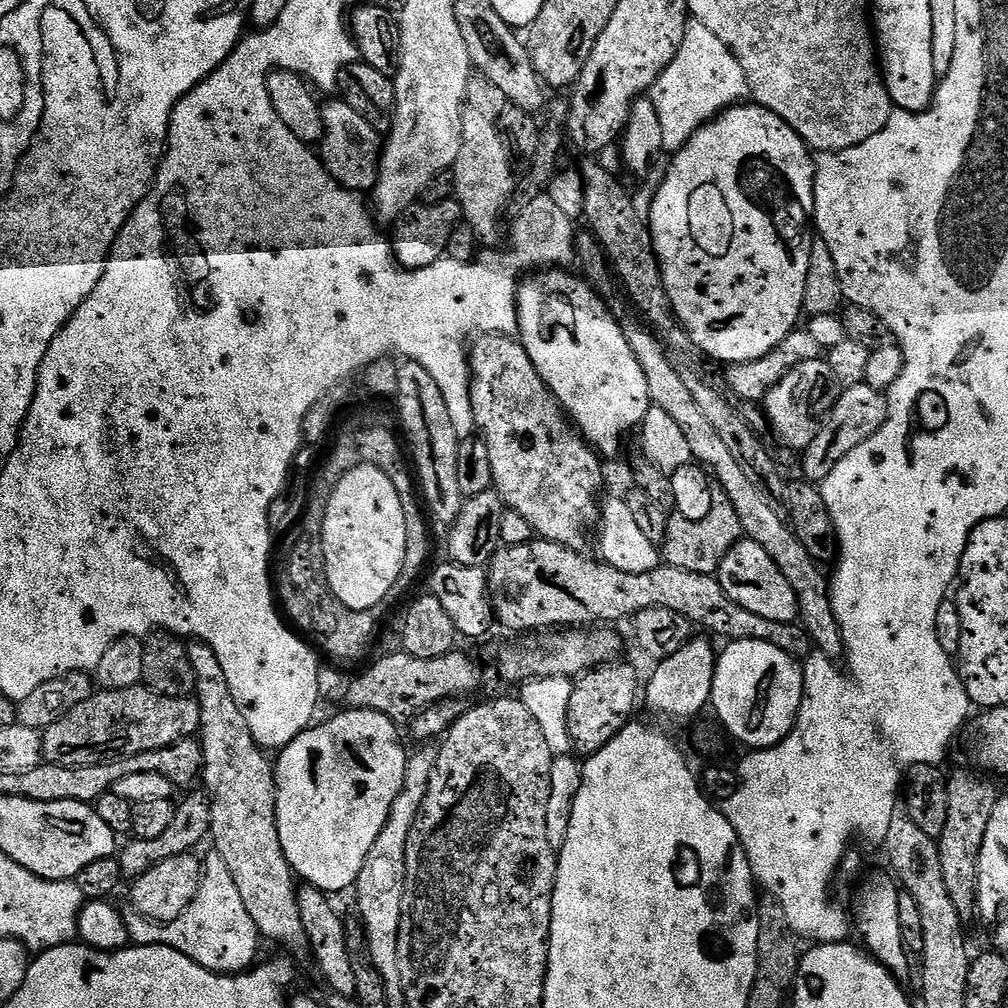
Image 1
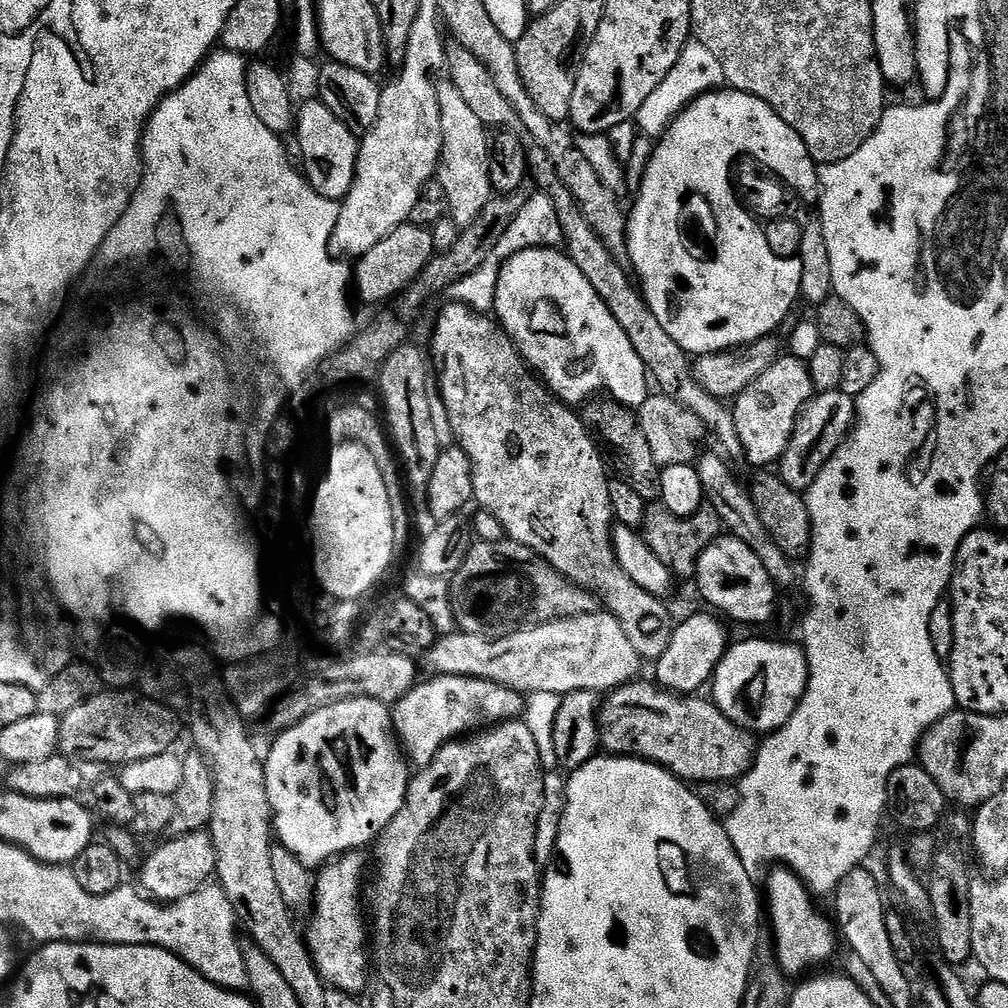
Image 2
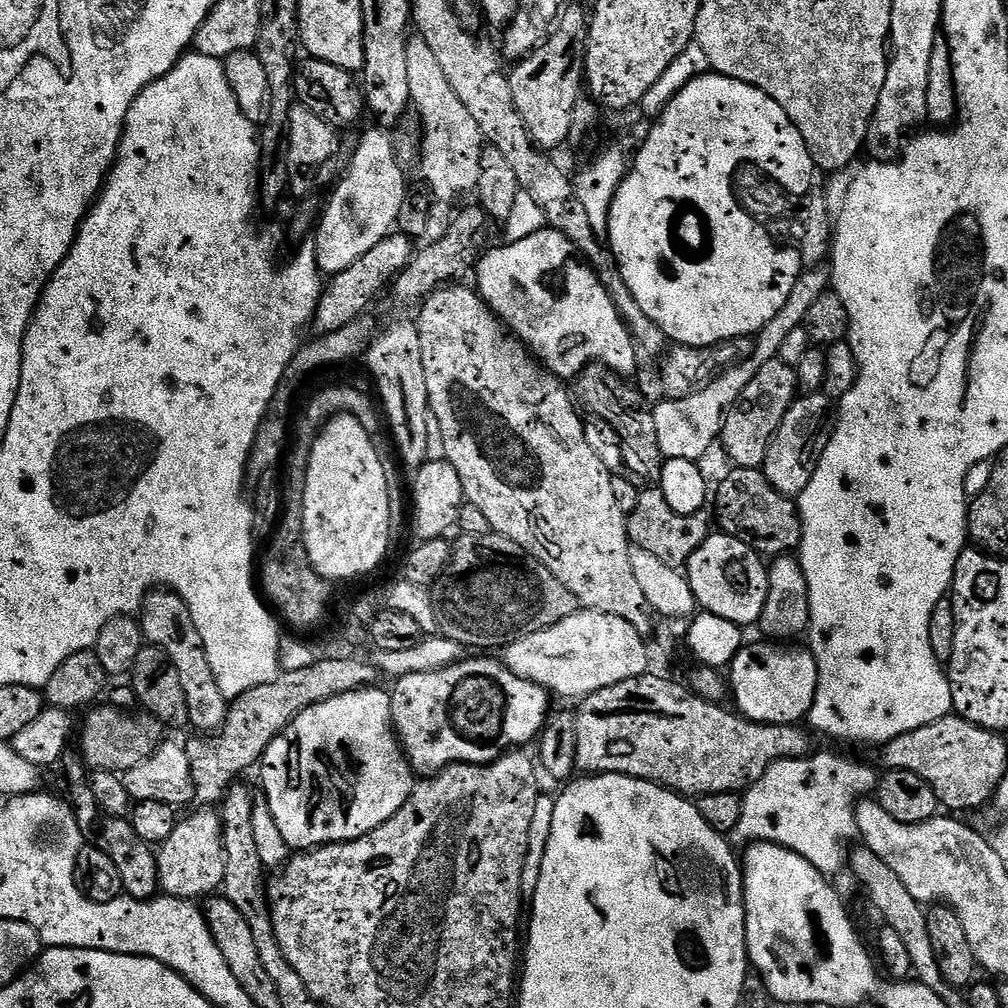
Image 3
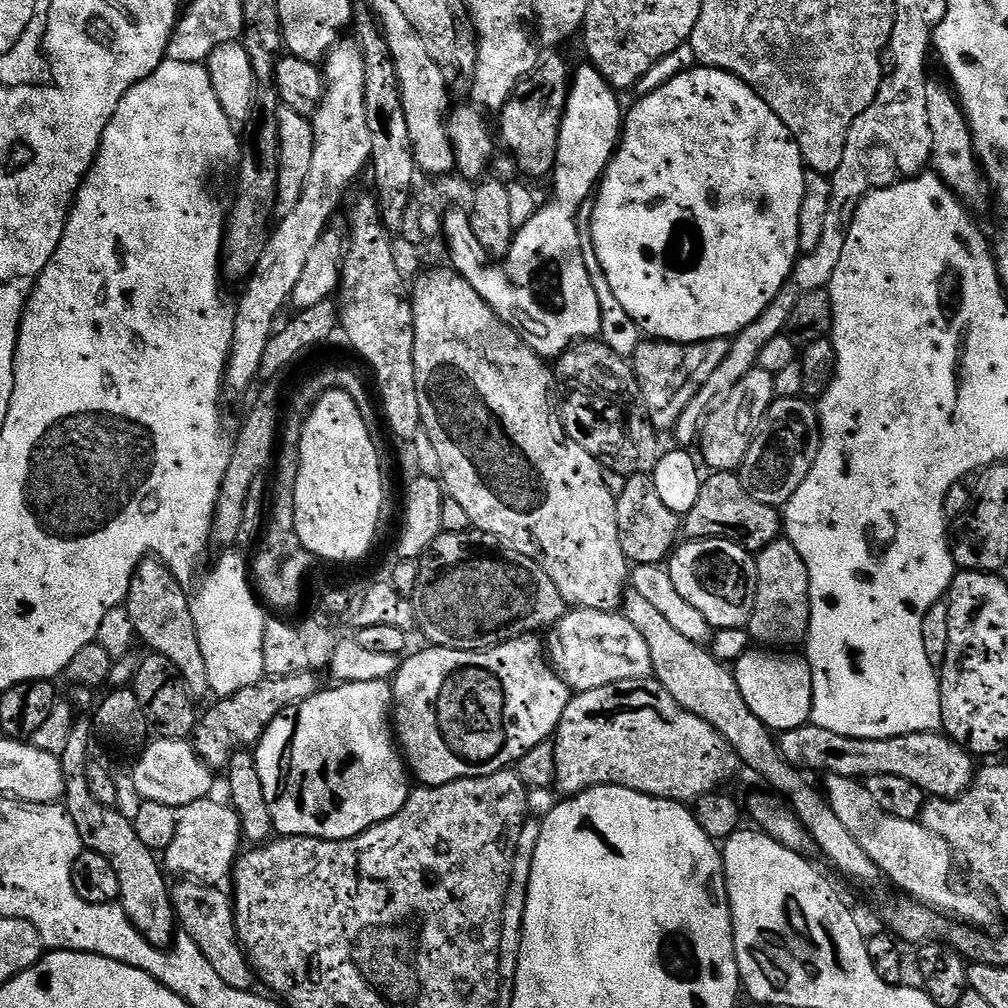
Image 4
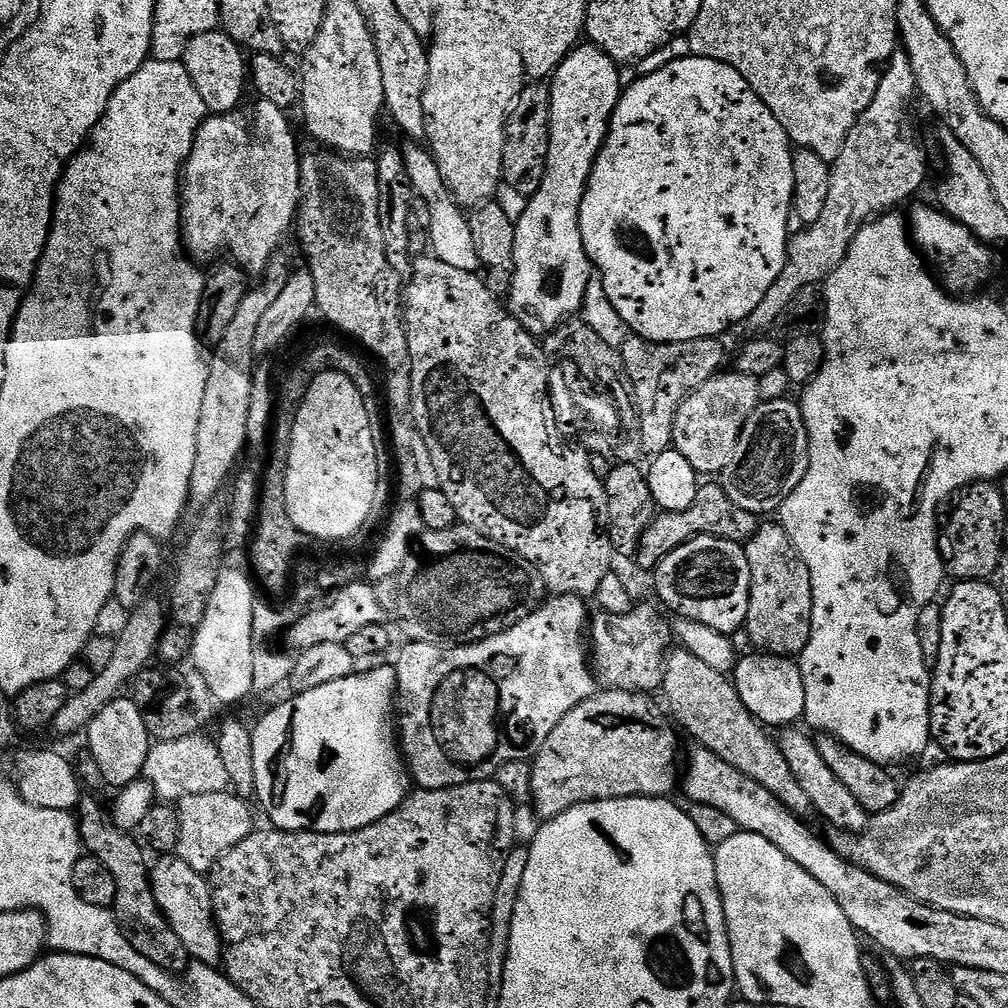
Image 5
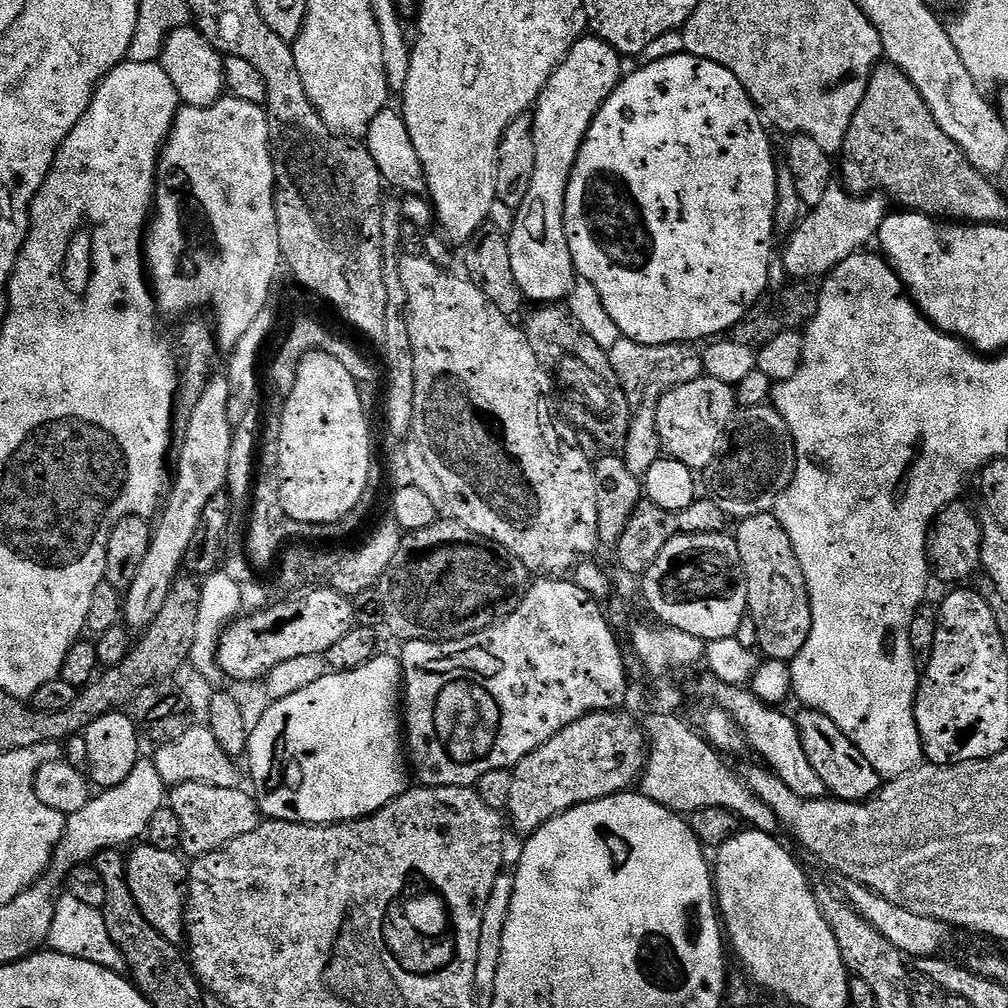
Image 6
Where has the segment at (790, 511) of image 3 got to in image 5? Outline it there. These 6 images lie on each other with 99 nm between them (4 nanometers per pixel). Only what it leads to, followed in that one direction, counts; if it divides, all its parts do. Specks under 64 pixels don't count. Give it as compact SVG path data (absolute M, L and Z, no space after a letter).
M704 482L701 483L694 502L690 506L686 506L686 510L661 511L652 519L650 526L646 526L646 530L638 542L634 563L640 568L655 570L670 553L678 550L678 546L699 536L717 536L743 546L754 535L757 527L758 517L750 514L750 510L742 510L742 506L734 506L734 502L730 502L730 498L726 498L719 483L707 484Z

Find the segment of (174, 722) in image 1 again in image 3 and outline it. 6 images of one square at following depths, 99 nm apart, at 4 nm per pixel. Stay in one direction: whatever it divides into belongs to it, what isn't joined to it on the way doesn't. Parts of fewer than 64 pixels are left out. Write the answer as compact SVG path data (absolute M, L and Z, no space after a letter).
M115 706L100 707L93 707L87 713L89 716L84 720L84 729L81 732L79 729L78 732L78 752L89 769L97 772L126 773L138 766L138 762L146 762L146 758L153 756L156 749L165 743L166 729L153 716Z

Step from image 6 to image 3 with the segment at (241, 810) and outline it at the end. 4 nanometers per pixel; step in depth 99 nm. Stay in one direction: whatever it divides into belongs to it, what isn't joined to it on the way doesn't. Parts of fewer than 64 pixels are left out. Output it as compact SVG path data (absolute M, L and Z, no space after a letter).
M216 810L196 811L200 812L185 820L183 817L177 823L174 834L170 834L156 852L160 888L167 895L190 901L200 898L196 896L211 897L224 883L224 825L221 813Z

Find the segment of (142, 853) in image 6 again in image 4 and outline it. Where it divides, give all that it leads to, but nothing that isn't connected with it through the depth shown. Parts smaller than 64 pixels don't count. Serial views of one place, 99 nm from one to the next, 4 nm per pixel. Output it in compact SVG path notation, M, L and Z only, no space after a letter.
M187 878L176 883L171 885L170 891L176 919L183 935L194 938L198 950L202 950L202 954L206 954L210 966L214 966L218 978L222 978L222 982L226 982L226 986L234 986L234 990L243 992L253 991L258 977L253 972L251 964L248 963L248 955L245 954L244 945L240 942L240 935L236 929L233 897L227 891L224 893L225 889L220 886L201 884Z

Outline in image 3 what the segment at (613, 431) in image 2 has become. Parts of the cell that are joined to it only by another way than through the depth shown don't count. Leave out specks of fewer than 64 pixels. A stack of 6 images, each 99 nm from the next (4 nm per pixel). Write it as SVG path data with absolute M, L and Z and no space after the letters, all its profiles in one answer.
M589 364L575 377L570 395L581 409L588 408L590 415L605 420L624 439L624 456L628 459L629 470L632 471L631 479L636 482L645 480L645 485L656 486L659 485L665 459L658 446L658 429L654 427L654 414L649 405L644 405L643 394L638 389L631 388L628 383L625 377L613 372L605 364Z

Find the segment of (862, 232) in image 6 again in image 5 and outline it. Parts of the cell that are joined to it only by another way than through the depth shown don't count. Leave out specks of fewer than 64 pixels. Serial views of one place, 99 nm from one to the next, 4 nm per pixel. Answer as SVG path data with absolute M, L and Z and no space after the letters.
M903 50L893 52L892 59L888 61L883 69L880 85L870 102L866 106L864 113L854 122L850 134L846 138L846 146L842 146L842 154L831 161L830 167L830 195L826 197L826 207L822 209L822 214L818 222L801 227L800 233L793 235L788 241L788 253L786 254L786 266L782 266L782 274L774 278L774 286L766 290L766 298L758 302L758 306L746 321L746 328L752 334L764 334L771 329L776 319L790 306L798 290L811 284L823 285L827 281L828 275L835 270L846 258L850 242L862 230L864 225L878 216L891 213L899 204L904 204L920 187L924 184L924 179L928 176L928 160L924 157L924 148L912 137L912 132L908 129L908 107L918 100L916 90L916 79L914 70L910 66L908 56Z

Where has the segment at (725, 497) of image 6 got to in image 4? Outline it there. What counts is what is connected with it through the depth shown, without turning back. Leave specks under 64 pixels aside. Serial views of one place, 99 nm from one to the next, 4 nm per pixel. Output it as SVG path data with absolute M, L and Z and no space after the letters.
M804 398L772 401L760 427L756 429L746 458L740 463L738 475L750 498L773 506L783 506L802 486L806 474L810 474L814 458L820 449L820 417L817 409Z

